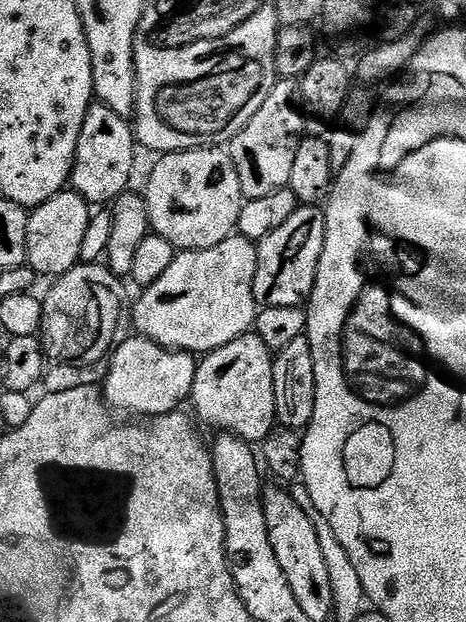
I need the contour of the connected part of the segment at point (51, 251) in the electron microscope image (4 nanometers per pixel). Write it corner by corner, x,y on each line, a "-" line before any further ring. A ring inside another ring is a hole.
67,189
56,193
56,197
48,197
48,201
33,208
29,216
26,262
35,276
57,277
78,266
84,236
92,216
91,204
84,197
80,197
77,191

